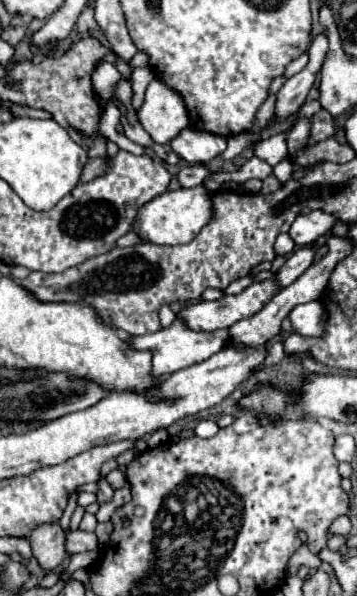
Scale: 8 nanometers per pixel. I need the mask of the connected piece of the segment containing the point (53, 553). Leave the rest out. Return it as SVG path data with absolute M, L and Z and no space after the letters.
M43 523L29 533L31 553L43 569L57 567L65 557L65 531L59 523Z

